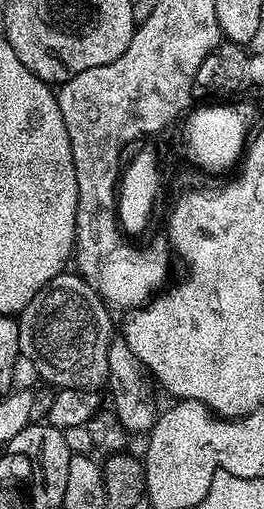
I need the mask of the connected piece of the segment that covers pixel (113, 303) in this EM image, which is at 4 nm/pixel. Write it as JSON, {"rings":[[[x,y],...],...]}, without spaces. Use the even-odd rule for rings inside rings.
{"rings":[[[167,236],[152,237],[145,245],[126,243],[116,249],[116,253],[104,261],[104,269],[100,269],[100,297],[113,310],[131,311],[151,301],[169,284],[172,261],[174,262],[174,250]]]}

